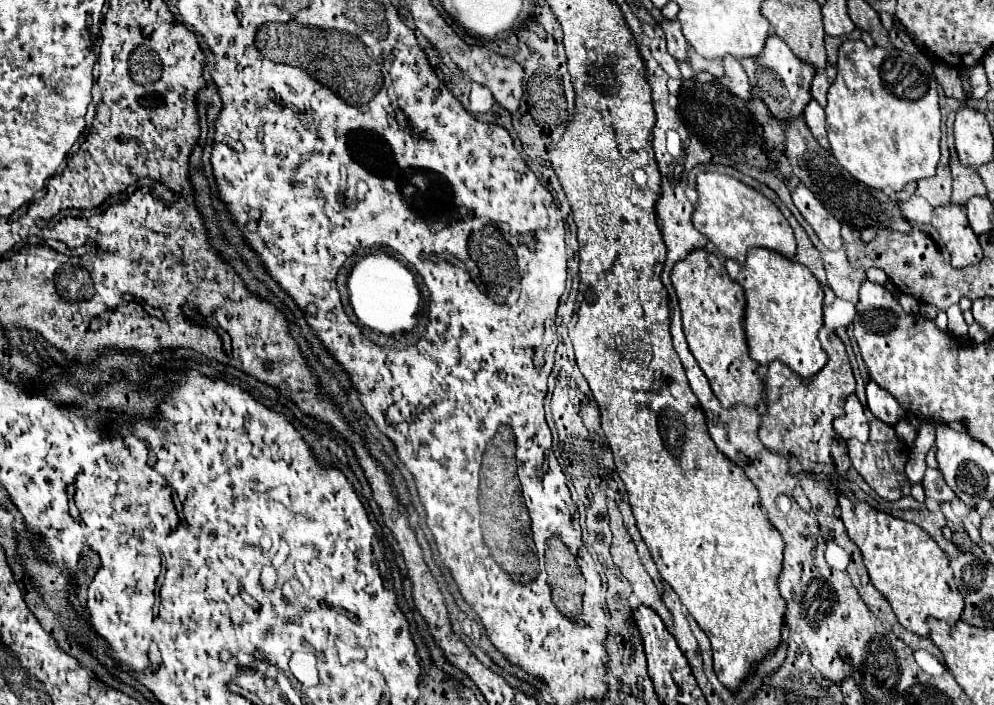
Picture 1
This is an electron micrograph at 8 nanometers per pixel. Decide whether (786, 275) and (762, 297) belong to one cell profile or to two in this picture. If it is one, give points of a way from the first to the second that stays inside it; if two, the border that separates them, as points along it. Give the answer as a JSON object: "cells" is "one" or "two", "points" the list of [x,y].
{"cells":"one","points":[[771,282]]}

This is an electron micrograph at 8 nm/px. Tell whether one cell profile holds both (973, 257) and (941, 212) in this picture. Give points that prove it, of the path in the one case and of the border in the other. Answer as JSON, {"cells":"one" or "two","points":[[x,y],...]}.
{"cells":"one","points":[[972,258],[954,223]]}

